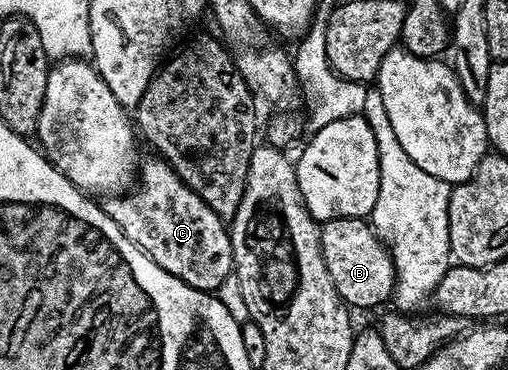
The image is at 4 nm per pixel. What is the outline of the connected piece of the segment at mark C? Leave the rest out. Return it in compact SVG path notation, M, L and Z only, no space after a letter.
M150 158L144 163L142 160L133 189L102 200L103 211L117 225L117 229L121 229L121 233L125 233L125 237L129 237L129 241L140 247L153 262L161 265L165 273L173 273L173 277L185 281L185 285L198 291L218 292L222 282L233 273L235 266L228 224L217 213L213 213L213 209L209 209L209 205L205 205L205 201L201 201L201 197L197 197L197 193L193 193L189 185L185 185L185 181L175 176L174 169L165 160Z

